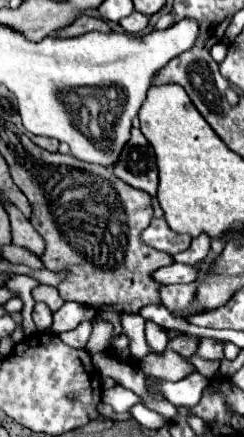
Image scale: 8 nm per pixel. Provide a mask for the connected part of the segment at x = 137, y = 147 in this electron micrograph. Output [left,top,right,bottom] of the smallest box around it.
[112,128,158,194]

